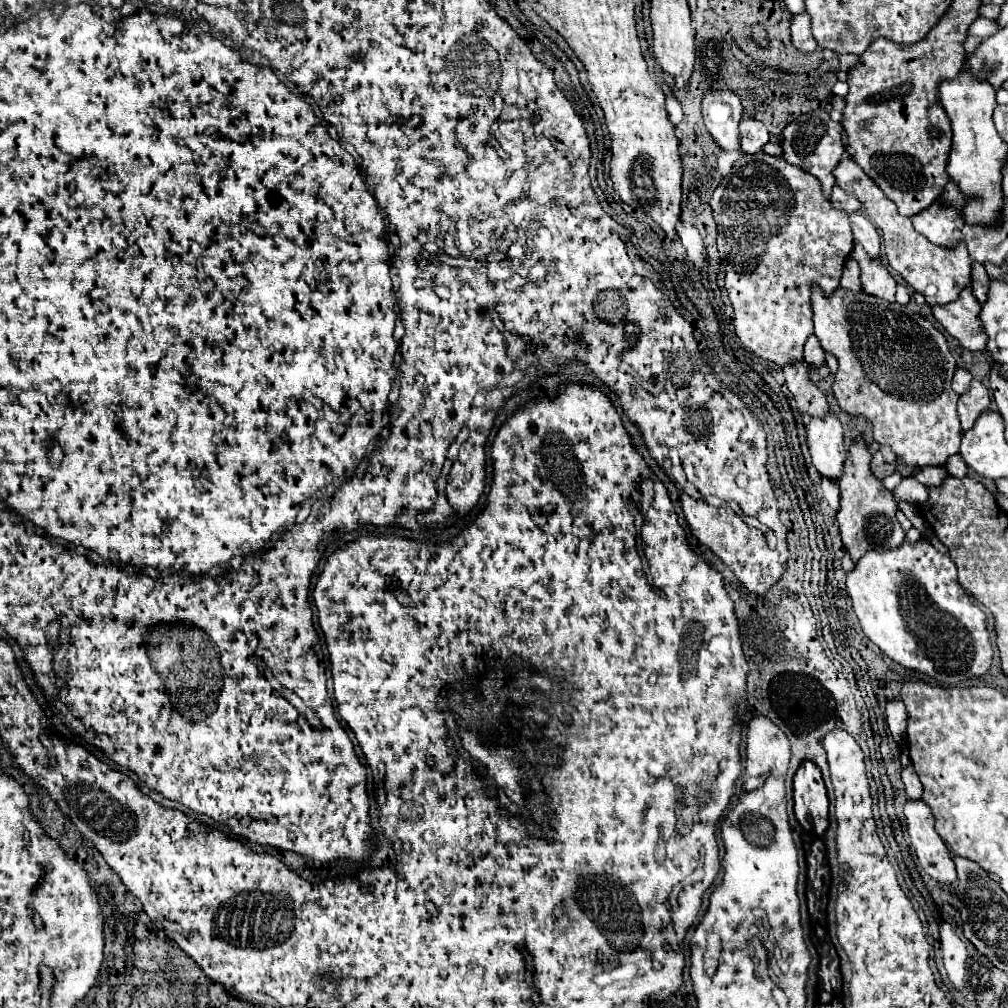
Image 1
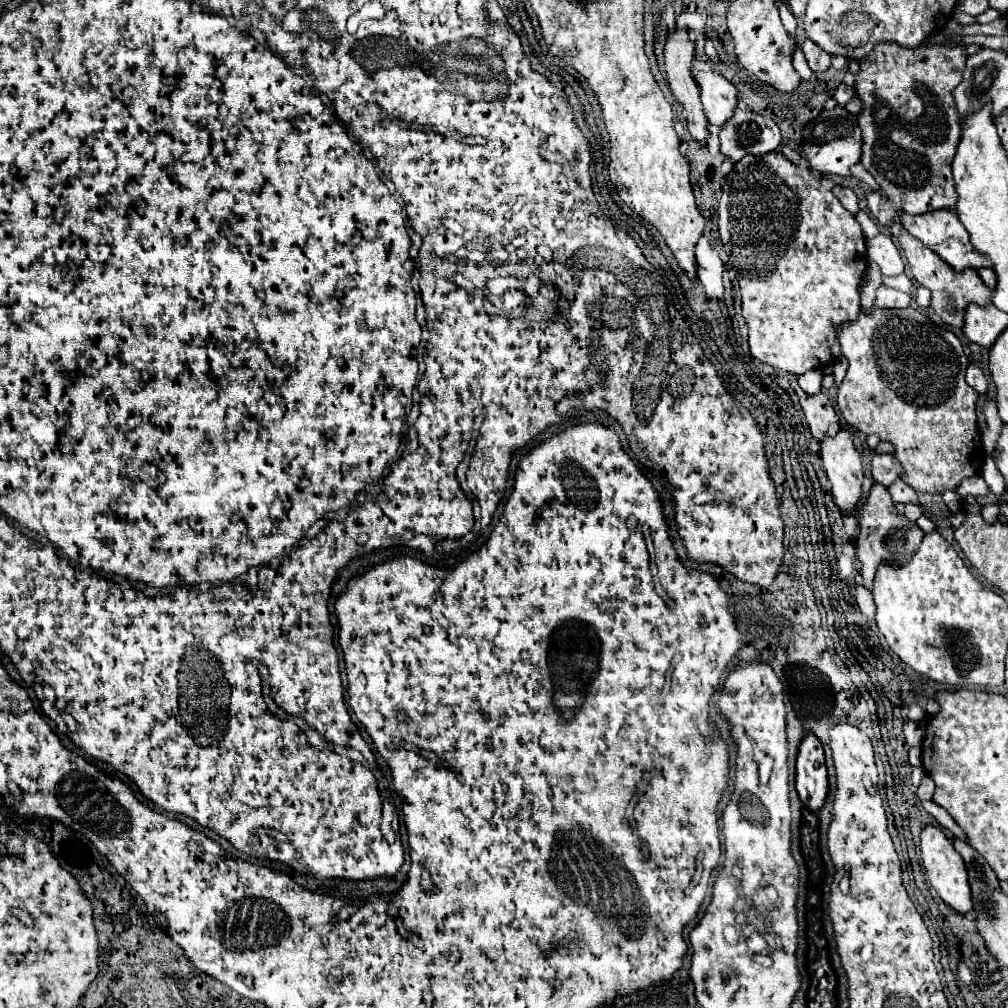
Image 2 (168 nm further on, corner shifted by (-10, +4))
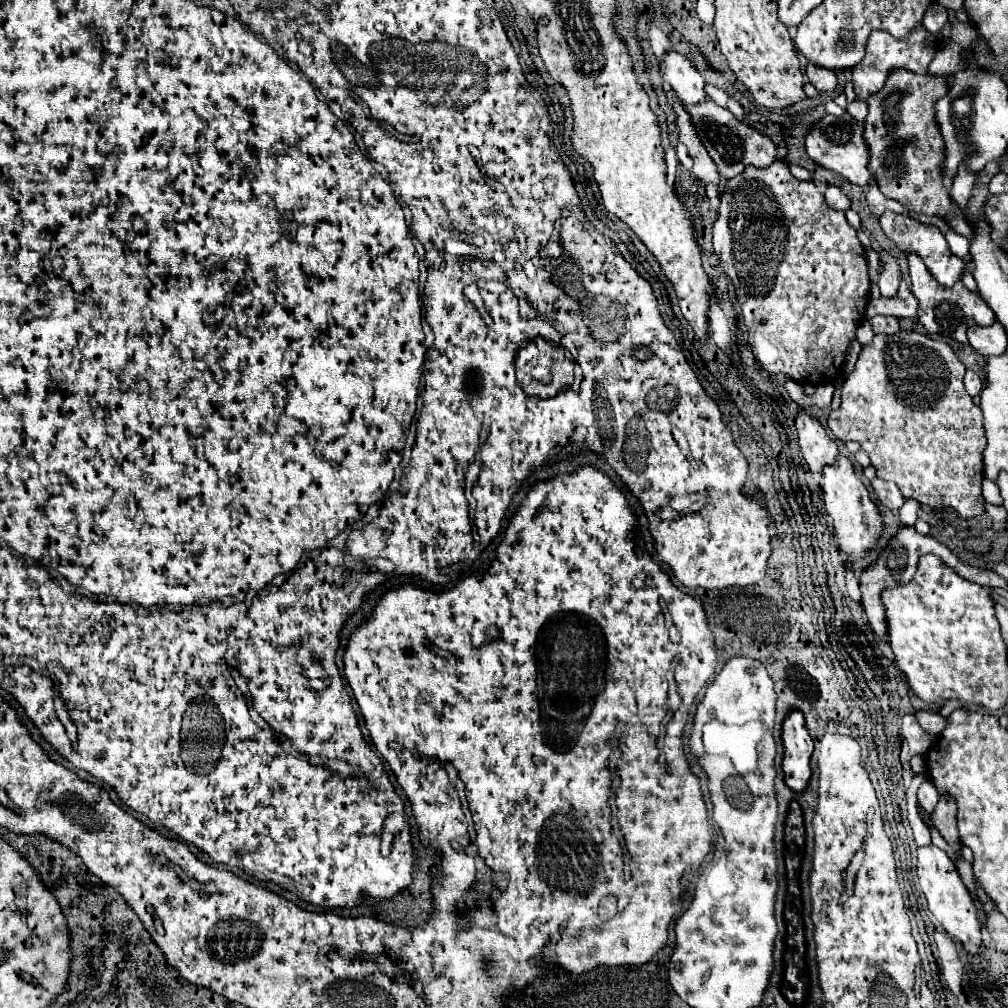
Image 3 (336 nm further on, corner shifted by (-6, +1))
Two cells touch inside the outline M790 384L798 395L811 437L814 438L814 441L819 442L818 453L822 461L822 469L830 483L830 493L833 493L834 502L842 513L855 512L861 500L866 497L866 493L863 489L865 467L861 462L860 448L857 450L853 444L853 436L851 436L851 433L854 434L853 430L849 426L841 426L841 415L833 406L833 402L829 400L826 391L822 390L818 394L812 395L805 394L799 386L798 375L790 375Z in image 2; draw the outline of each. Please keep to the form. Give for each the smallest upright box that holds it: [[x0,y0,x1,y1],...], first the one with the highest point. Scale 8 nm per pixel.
[[790,375,842,441],[819,426,866,513]]

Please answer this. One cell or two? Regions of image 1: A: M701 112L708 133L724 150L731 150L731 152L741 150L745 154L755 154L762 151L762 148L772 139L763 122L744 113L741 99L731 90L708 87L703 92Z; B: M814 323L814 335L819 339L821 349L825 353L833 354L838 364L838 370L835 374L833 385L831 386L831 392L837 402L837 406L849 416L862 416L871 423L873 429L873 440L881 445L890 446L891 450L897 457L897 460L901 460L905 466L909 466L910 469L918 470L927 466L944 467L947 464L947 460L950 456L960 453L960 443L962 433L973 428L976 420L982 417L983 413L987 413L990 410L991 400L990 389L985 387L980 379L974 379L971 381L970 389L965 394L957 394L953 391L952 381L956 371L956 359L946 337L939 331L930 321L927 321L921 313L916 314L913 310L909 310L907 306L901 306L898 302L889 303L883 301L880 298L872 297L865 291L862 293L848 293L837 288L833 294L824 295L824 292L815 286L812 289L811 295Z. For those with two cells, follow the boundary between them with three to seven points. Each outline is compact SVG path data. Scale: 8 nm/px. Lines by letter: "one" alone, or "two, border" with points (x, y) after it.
A: two, border (745, 114), (738, 122), (738, 144), (740, 149)
B: two, border (960, 395), (957, 401), (957, 414), (959, 423), (964, 430)

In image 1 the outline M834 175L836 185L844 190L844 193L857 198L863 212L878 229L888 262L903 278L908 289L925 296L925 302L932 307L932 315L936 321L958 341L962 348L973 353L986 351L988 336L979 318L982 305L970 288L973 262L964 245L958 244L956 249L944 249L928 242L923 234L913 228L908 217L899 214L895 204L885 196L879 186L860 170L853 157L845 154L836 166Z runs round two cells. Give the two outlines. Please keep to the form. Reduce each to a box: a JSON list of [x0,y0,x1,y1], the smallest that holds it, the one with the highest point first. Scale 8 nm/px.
[[834,154,973,307],[932,288,987,352]]

